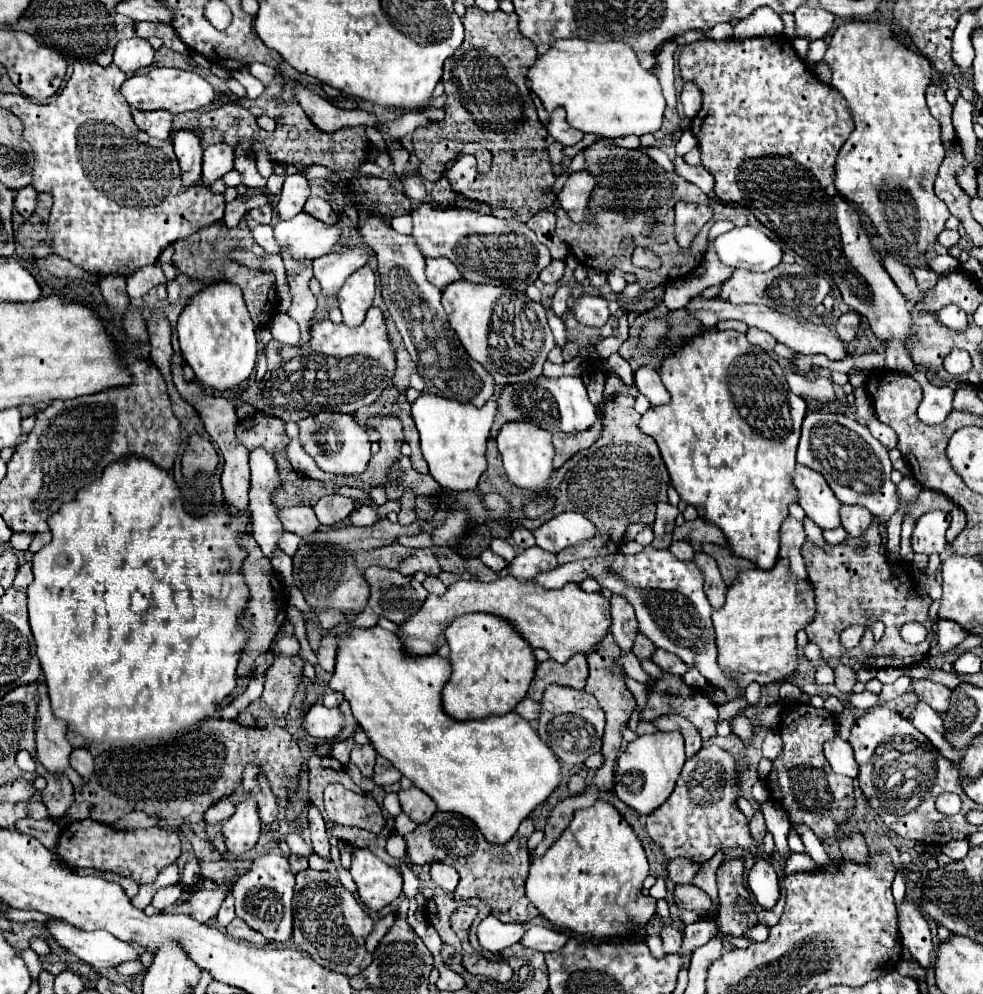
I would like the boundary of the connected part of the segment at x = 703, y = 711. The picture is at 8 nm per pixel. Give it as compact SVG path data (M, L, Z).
M664 675L664 679L660 681L654 681L648 685L648 705L646 709L642 711L642 717L646 721L652 721L660 715L668 715L668 713L678 713L678 715L684 715L690 723L694 723L694 727L700 731L702 739L708 741L716 735L716 725L720 723L718 719L718 711L716 711L716 705L712 705L708 701L708 697L698 691L698 689L692 689L688 685L684 685L682 677L676 677L676 675Z

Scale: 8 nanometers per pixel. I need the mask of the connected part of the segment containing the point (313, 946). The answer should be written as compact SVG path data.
M312 869L296 873L292 909L294 909L292 939L318 965L342 973L346 977L352 977L372 963L372 953L366 951L364 941L368 933L372 933L374 921L370 919L368 913L364 913L358 899L340 885L336 873Z

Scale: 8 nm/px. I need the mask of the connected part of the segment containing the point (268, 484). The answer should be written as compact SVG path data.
M254 449L250 453L250 469L252 469L252 487L250 487L252 535L254 535L256 543L260 545L264 557L272 559L280 551L278 539L284 533L284 527L280 525L280 519L278 519L278 507L272 503L272 491L280 487L280 475L278 475L276 459L272 455L268 455L268 451L264 451L264 449Z

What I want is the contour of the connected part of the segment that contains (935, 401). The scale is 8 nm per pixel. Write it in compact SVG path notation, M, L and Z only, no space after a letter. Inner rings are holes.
M914 373L912 377L916 377L916 381L920 383L920 387L924 389L924 399L918 407L918 417L926 423L926 425L938 425L942 423L950 411L952 411L952 399L954 399L954 391L950 387L934 387L924 373Z

